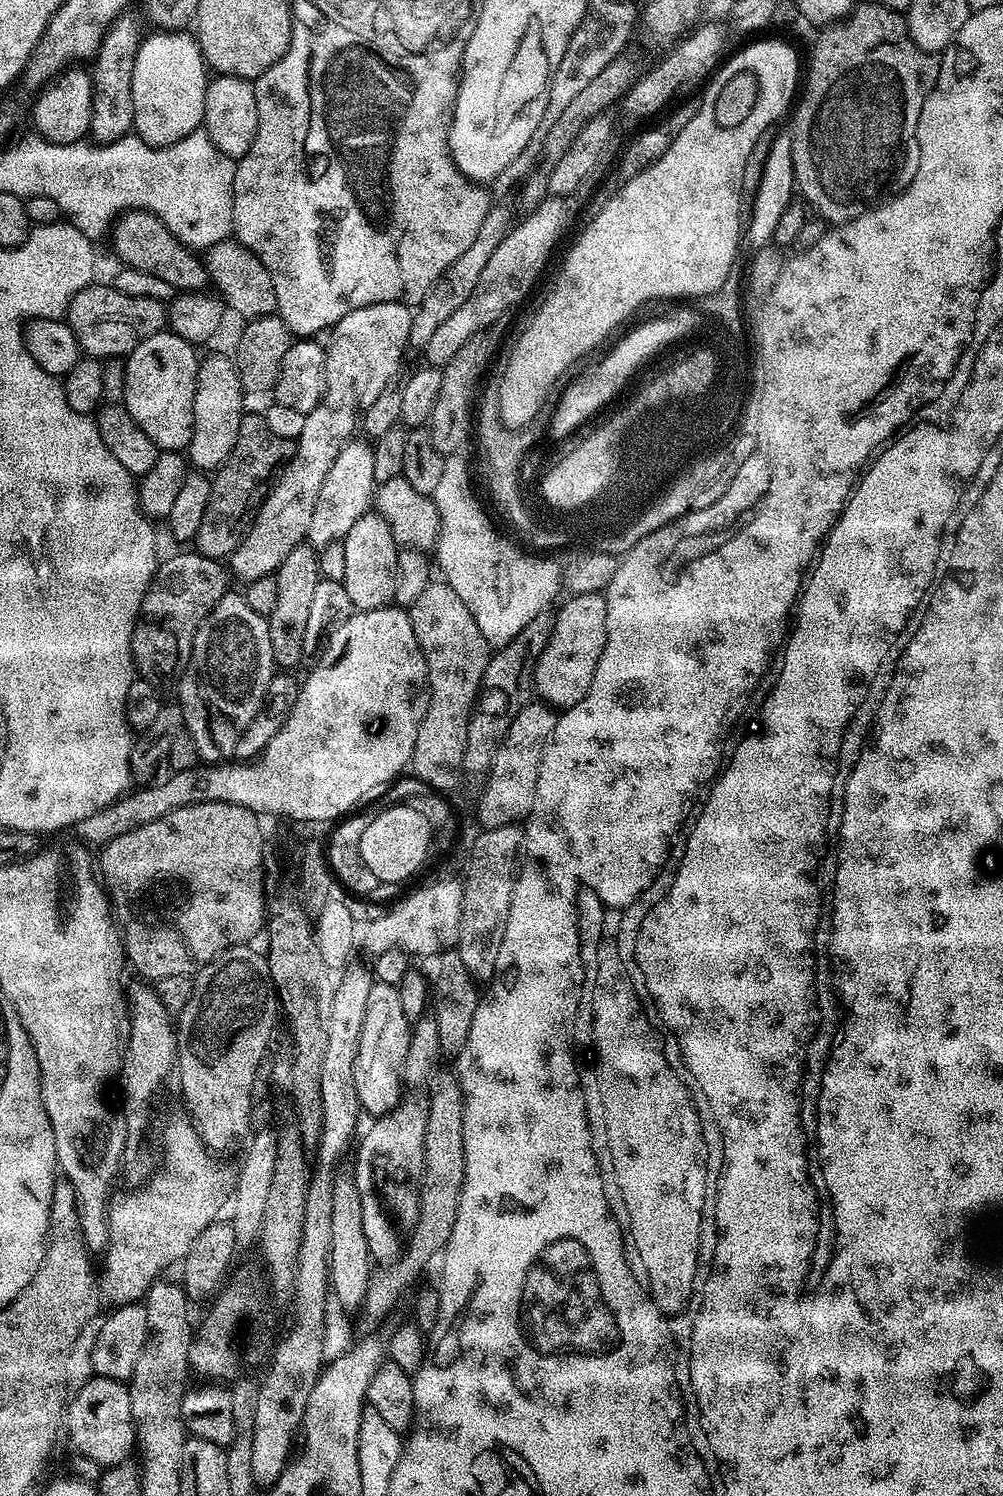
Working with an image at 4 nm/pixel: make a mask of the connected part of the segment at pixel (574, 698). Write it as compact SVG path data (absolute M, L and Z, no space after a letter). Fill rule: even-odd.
M591 592L590 594L582 594L581 596L569 595L568 601L561 606L560 609L555 609L554 619L552 622L552 633L546 642L546 646L542 650L542 654L536 663L536 675L534 677L534 692L543 703L551 706L556 710L563 710L574 706L578 702L582 702L582 698L586 698L586 690L590 690L590 682L594 682L594 670L598 670L598 658L602 658L602 650L606 646L606 602L603 595L599 592Z

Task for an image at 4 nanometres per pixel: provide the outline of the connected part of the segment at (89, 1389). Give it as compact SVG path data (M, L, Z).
M93 1375L76 1393L71 1393L66 1404L66 1436L73 1444L75 1451L81 1456L88 1456L96 1464L107 1466L109 1464L122 1464L133 1455L136 1448L136 1423L132 1420L130 1410L130 1394L127 1383L111 1380L105 1376Z

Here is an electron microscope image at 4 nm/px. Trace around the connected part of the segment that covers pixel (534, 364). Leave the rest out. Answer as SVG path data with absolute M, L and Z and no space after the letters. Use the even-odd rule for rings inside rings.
M700 108L696 117L686 122L684 129L674 138L674 142L646 170L642 170L636 176L630 176L617 193L608 198L601 212L591 217L584 228L584 233L576 240L576 245L568 252L568 257L564 260L564 269L560 272L560 277L556 280L556 285L552 288L552 293L540 304L540 309L532 316L532 321L520 332L520 337L516 340L516 345L512 348L512 353L508 356L508 361L504 364L504 373L500 376L500 393L497 394L495 403L498 405L500 422L513 430L523 429L531 425L531 420L540 412L540 407L544 404L544 399L552 392L552 387L564 376L564 371L571 366L575 360L583 358L587 352L592 352L623 320L628 320L635 314L636 308L643 306L647 300L660 300L663 296L704 296L707 292L719 293L725 281L726 274L734 269L736 263L736 247L742 244L742 217L738 214L738 202L740 201L740 187L744 185L744 171L746 162L750 158L750 150L754 150L754 142L762 135L760 126L748 118L743 120L740 127L726 128L723 124L712 121L710 110Z

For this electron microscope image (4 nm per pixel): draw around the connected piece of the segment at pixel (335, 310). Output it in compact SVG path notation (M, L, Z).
M305 4L292 7L292 37L286 54L282 54L282 58L274 62L270 70L254 81L254 98L258 102L258 134L254 138L254 146L250 146L244 157L236 161L232 231L235 239L245 244L262 262L262 266L266 266L270 282L274 282L276 312L284 319L293 337L312 338L317 335L315 332L327 333L353 308L368 307L374 303L418 305L426 298L428 291L436 288L447 268L474 243L482 226L482 218L486 218L490 207L490 192L487 187L464 176L452 161L452 152L448 149L448 130L452 112L456 108L456 92L460 89L465 43L476 29L477 20L468 20L456 41L439 54L430 54L425 50L399 56L378 50L372 45L363 45L347 31L338 30L327 20L322 20L312 7Z

